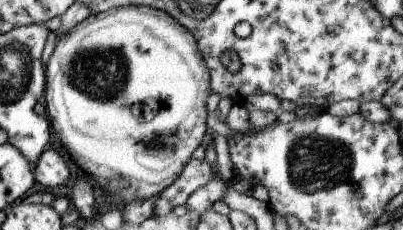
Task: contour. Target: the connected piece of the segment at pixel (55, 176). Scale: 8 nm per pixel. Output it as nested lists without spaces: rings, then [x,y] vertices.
[[[50,147],[42,151],[40,157],[34,163],[34,168],[32,168],[35,182],[42,187],[58,187],[68,180],[70,173],[71,171],[68,170],[64,159]]]

